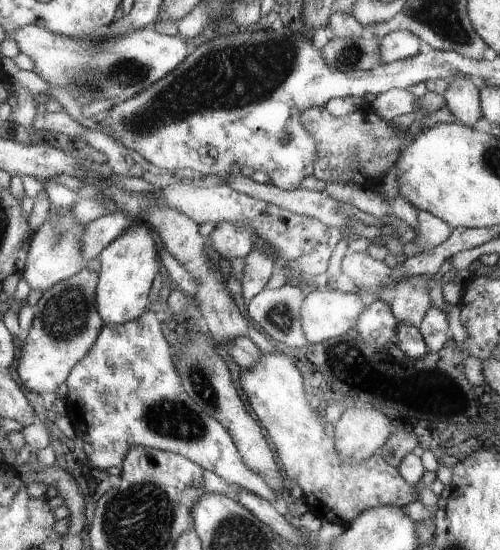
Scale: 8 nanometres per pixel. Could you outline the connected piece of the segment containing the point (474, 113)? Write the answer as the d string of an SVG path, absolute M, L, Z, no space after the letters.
M454 76L449 81L449 88L444 93L446 105L459 122L473 127L484 118L480 88L470 78L462 76Z

